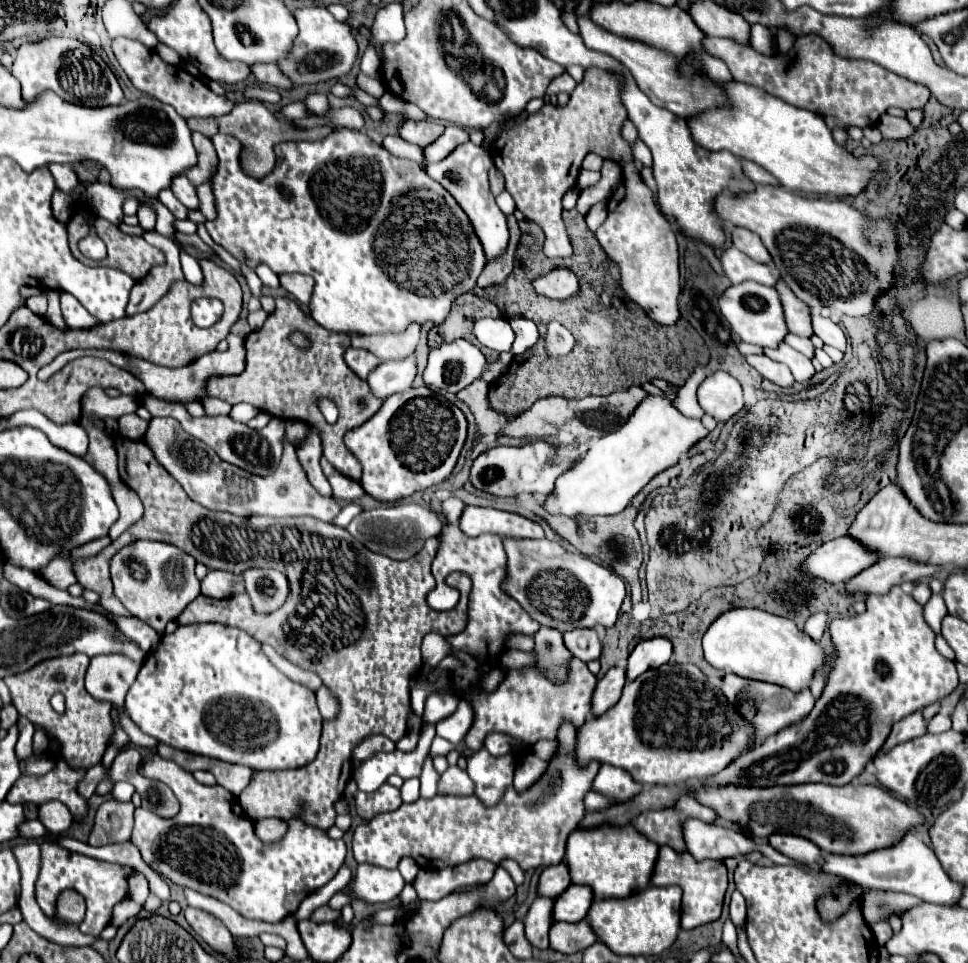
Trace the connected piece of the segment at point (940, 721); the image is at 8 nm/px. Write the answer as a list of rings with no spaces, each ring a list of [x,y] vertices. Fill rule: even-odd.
[[[937,713],[931,721],[929,721],[929,733],[943,733],[951,729],[951,717]]]

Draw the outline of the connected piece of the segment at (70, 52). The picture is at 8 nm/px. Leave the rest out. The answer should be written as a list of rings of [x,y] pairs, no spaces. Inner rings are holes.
[[[45,37],[37,43],[21,45],[13,61],[11,73],[21,83],[25,101],[33,101],[39,93],[47,89],[55,91],[65,101],[73,101],[75,105],[85,105],[85,107],[119,105],[123,101],[123,91],[113,71],[107,67],[107,63],[101,59],[101,55],[95,49],[91,49],[89,45],[77,39]]]

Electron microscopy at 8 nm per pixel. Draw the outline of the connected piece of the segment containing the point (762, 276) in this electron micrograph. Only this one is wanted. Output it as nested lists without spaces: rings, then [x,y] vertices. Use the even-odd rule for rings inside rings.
[[[731,247],[723,253],[721,257],[725,275],[731,279],[731,283],[743,283],[743,281],[757,281],[761,285],[777,285],[779,273],[777,269],[771,269],[769,265],[757,263],[751,257],[747,257],[745,253],[741,253],[737,247]]]

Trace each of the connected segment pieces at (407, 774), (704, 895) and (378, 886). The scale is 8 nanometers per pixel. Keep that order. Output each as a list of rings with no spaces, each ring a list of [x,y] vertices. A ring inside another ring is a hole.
[[[425,725],[421,729],[421,739],[419,739],[419,745],[417,745],[415,751],[411,751],[411,753],[401,753],[401,751],[377,753],[375,757],[363,761],[361,767],[355,769],[355,773],[353,773],[353,777],[355,777],[357,785],[359,785],[359,791],[373,793],[391,775],[399,775],[401,779],[419,777],[423,759],[429,753],[433,737],[435,737],[435,727]]]
[[[665,845],[665,847],[659,847],[659,859],[657,859],[651,883],[657,887],[681,885],[681,889],[683,889],[681,927],[693,929],[693,927],[719,919],[728,887],[728,872],[723,861],[711,861],[711,859],[697,861],[691,853],[687,853],[687,851],[677,853],[675,849],[669,849],[669,845]]]
[[[363,863],[357,867],[357,875],[351,889],[335,893],[327,905],[331,909],[341,911],[353,899],[361,899],[365,903],[389,903],[401,893],[403,885],[405,881],[397,869],[389,871],[377,865]]]

